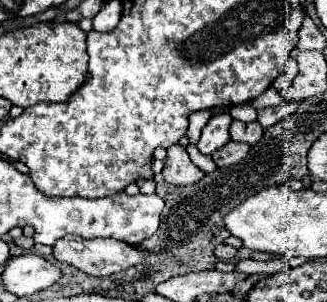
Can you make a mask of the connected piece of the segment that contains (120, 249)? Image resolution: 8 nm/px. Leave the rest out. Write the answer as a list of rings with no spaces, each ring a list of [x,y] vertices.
[[[65,236],[53,246],[53,256],[57,262],[69,264],[89,276],[111,276],[115,272],[123,272],[129,266],[143,262],[143,252],[139,248],[129,246],[125,242],[119,242],[119,240],[111,240],[111,238],[85,240],[81,236]]]

